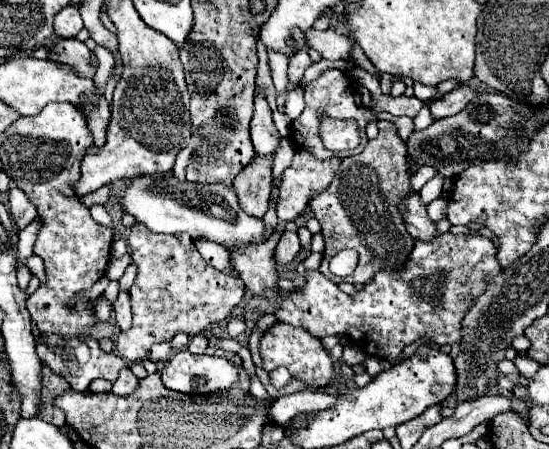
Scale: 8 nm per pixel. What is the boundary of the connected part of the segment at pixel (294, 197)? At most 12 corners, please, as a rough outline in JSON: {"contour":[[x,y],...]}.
{"contour":[[299,149],[281,179],[280,220],[301,217],[337,175],[339,159]]}

